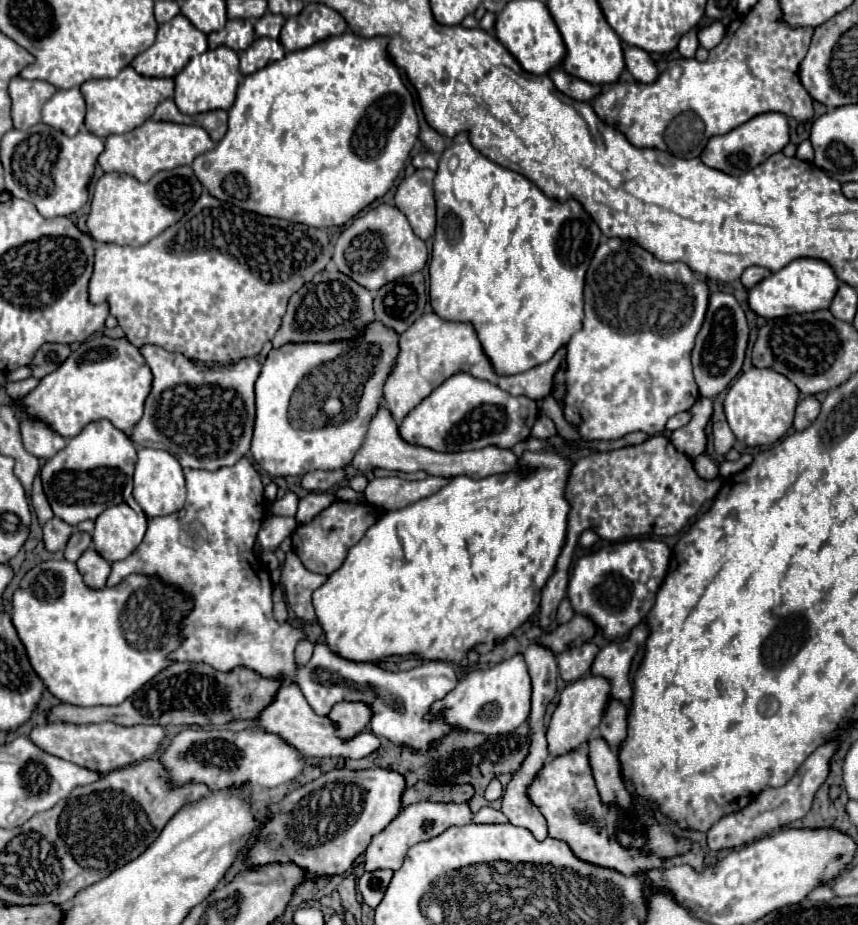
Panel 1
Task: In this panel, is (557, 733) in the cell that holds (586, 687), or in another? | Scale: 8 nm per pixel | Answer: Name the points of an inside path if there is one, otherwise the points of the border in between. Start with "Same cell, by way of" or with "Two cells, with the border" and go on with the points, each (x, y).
Same cell, by way of (567, 728)

